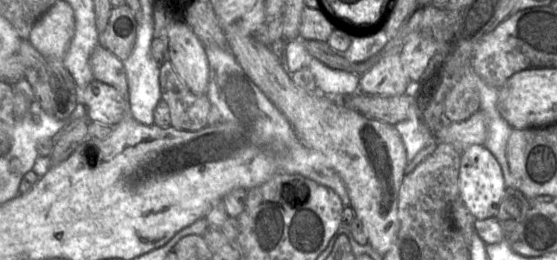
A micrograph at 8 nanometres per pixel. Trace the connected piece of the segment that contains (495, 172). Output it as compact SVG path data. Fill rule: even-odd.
M484 144L461 152L458 186L459 199L476 219L496 217L507 186L499 162Z

